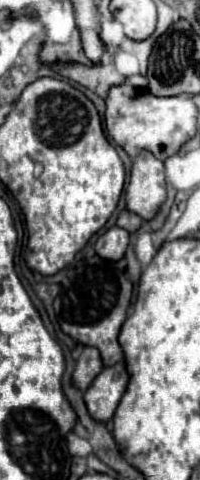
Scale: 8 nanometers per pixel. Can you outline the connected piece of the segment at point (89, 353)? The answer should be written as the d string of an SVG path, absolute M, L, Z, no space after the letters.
M83 347L81 357L77 359L77 367L73 371L73 383L81 391L85 391L91 381L101 373L103 369L103 359L95 347Z

